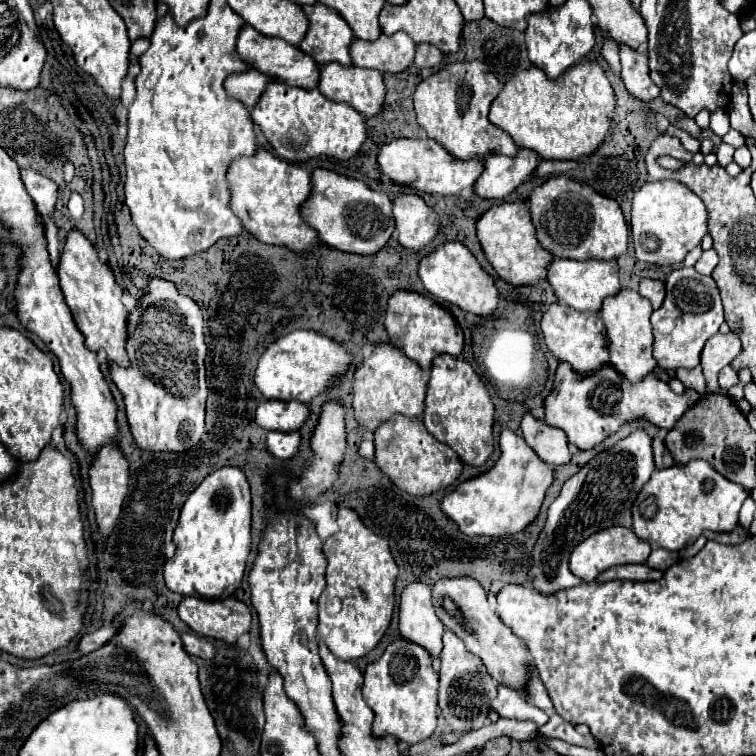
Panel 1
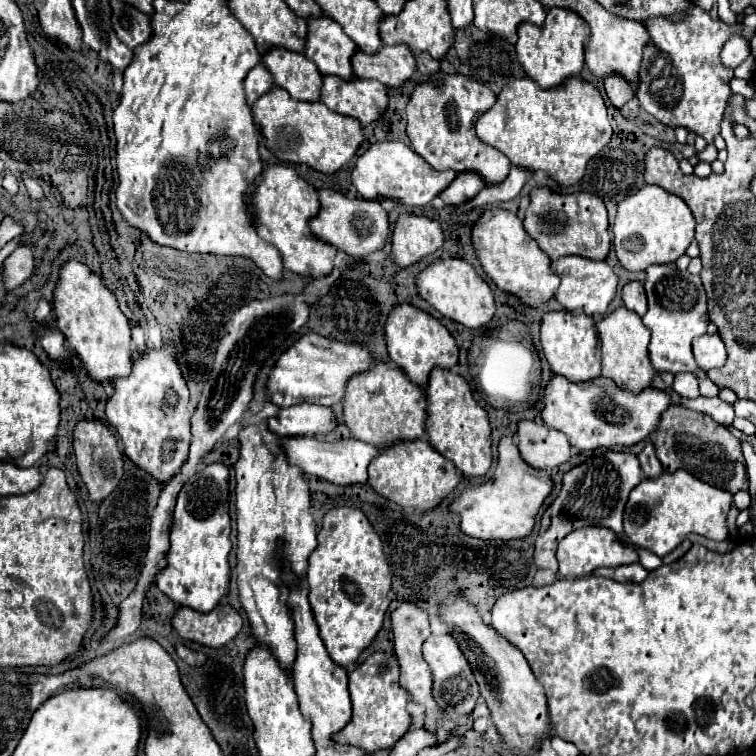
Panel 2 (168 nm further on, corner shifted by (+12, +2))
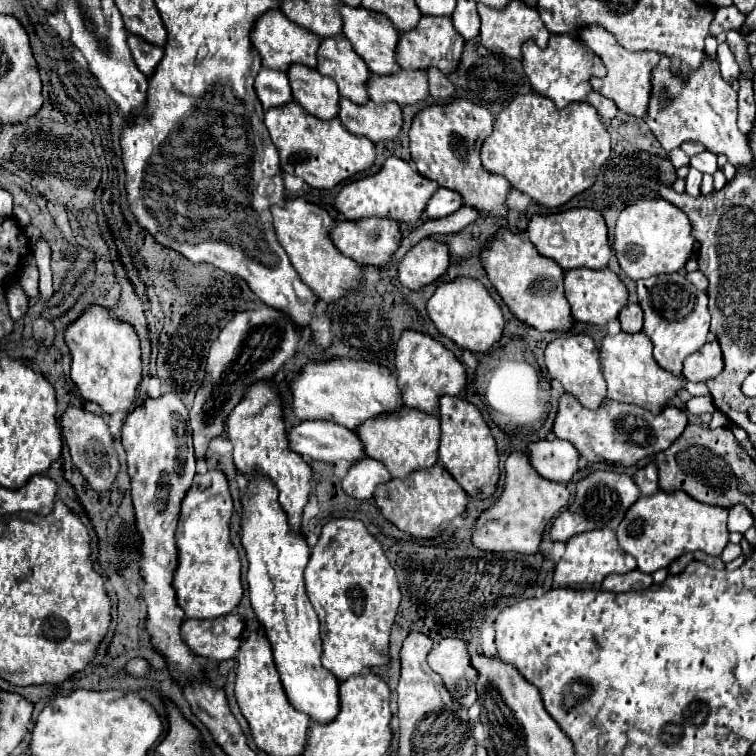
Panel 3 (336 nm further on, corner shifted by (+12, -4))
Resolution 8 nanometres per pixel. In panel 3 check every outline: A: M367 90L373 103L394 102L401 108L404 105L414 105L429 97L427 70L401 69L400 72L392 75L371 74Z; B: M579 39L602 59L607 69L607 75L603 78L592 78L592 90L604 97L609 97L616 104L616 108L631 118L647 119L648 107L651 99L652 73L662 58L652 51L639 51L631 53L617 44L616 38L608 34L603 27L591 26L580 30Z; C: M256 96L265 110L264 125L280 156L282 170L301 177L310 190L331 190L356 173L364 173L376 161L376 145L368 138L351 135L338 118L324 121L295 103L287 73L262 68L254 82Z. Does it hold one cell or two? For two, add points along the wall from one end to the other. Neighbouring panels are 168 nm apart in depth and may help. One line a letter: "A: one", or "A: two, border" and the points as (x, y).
A: one
B: one
C: two, border (293, 100), (286, 105), (274, 106), (265, 111)

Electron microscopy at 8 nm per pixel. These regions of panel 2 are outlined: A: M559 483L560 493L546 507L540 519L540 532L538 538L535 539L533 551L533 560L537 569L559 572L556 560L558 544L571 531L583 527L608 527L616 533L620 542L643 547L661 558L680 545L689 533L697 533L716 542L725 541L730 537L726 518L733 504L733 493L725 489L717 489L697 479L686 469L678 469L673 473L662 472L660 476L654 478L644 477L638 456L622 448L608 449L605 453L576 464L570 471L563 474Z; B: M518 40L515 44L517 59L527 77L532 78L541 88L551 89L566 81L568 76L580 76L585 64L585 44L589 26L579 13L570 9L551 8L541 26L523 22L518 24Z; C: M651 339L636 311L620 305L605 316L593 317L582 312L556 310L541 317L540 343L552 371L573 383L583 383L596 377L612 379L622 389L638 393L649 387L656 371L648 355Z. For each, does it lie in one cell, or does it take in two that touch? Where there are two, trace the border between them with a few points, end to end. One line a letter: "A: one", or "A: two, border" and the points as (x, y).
A: two, border (643, 476), (628, 494), (622, 514), (623, 534), (628, 542)
B: one
C: two, border (596, 319), (594, 324), (600, 350), (601, 375)

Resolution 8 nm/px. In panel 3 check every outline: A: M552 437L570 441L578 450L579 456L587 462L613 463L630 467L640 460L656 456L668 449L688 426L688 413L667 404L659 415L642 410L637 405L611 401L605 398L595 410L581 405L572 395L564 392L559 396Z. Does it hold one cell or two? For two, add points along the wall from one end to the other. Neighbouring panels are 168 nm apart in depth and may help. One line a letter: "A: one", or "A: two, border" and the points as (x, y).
A: one

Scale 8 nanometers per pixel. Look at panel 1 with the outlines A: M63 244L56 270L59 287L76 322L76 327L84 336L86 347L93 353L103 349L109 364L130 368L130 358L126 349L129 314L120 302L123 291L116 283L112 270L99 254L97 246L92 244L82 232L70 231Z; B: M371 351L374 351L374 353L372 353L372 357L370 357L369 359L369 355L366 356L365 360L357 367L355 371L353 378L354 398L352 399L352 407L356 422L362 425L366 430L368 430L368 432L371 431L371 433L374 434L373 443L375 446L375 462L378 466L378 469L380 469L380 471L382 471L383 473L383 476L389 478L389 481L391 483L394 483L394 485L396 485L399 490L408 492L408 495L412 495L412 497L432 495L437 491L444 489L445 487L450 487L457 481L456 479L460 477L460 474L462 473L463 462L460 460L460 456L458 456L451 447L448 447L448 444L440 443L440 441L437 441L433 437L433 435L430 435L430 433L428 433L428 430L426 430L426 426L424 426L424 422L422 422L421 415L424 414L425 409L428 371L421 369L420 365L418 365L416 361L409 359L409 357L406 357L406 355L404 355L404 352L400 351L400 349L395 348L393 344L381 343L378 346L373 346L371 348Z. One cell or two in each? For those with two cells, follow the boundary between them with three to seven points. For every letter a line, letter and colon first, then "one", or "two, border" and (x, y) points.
A: one
B: two, border (420, 417), (395, 414), (383, 422), (374, 433)

